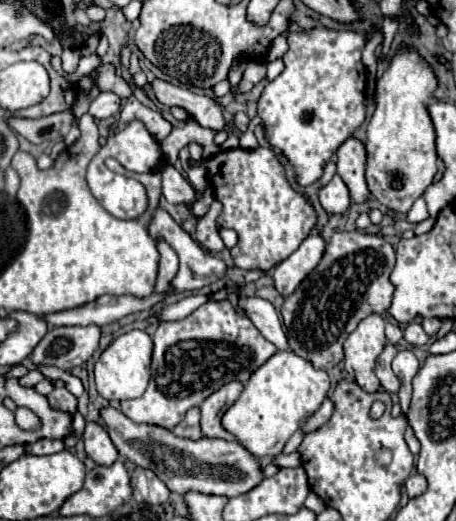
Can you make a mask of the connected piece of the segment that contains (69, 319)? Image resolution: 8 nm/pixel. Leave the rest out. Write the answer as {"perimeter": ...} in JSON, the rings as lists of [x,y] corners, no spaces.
{"perimeter":[[[151,294],[149,298],[133,298],[133,296],[101,296],[95,302],[89,302],[75,310],[47,314],[45,320],[53,326],[89,326],[89,324],[111,324],[131,312],[147,310],[157,304],[163,294]]]}

